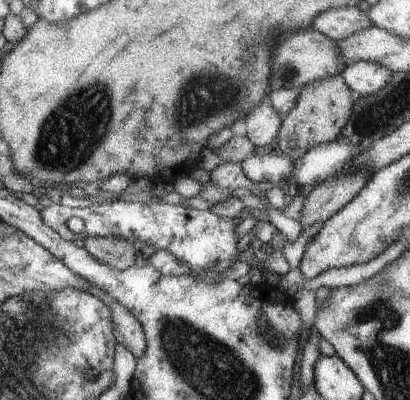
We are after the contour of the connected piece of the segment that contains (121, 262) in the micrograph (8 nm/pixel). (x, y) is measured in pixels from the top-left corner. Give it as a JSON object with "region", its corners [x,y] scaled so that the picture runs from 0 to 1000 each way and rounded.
{"region":[[[220,590],[205,598],[205,620],[224,645],[283,675],[332,660],[332,623],[302,595]]]}

